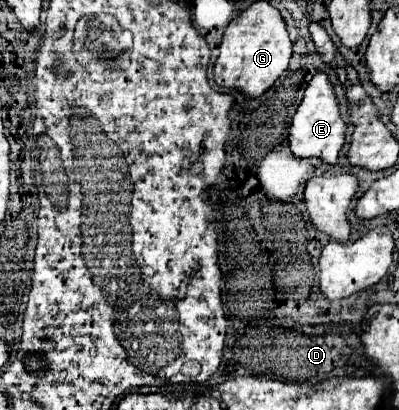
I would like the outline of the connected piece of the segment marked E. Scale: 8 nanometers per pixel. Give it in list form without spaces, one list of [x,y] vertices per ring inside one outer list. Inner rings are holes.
[[[316,73],[308,83],[304,99],[292,119],[288,139],[290,139],[292,153],[296,153],[298,157],[320,157],[326,163],[332,165],[338,163],[340,149],[346,141],[346,123],[340,115],[340,103],[334,93],[334,85],[326,73]]]

